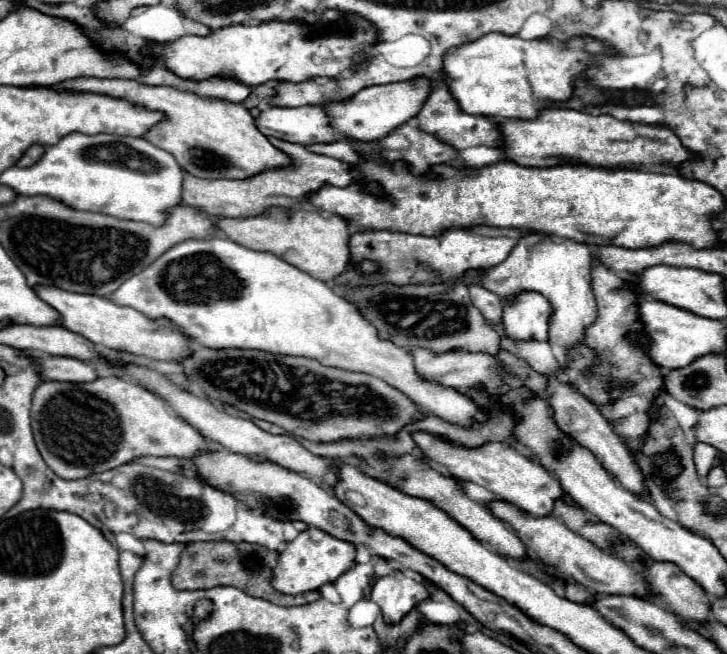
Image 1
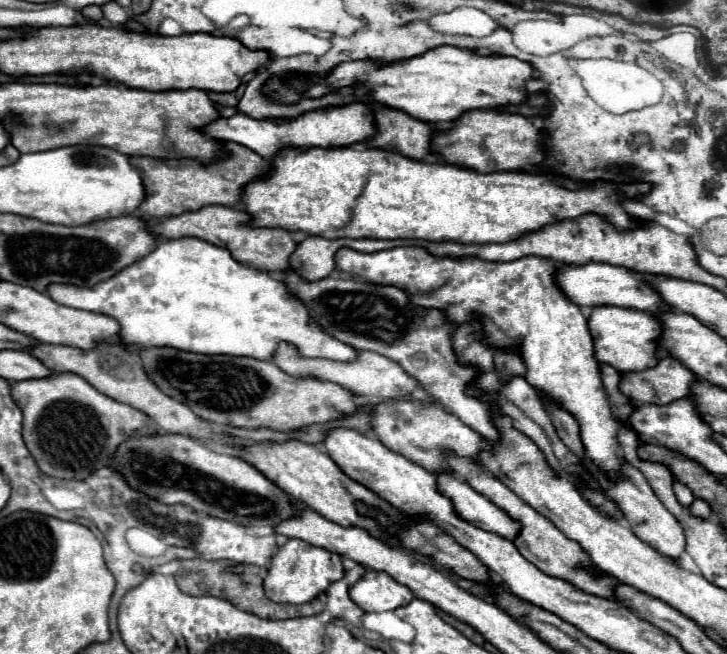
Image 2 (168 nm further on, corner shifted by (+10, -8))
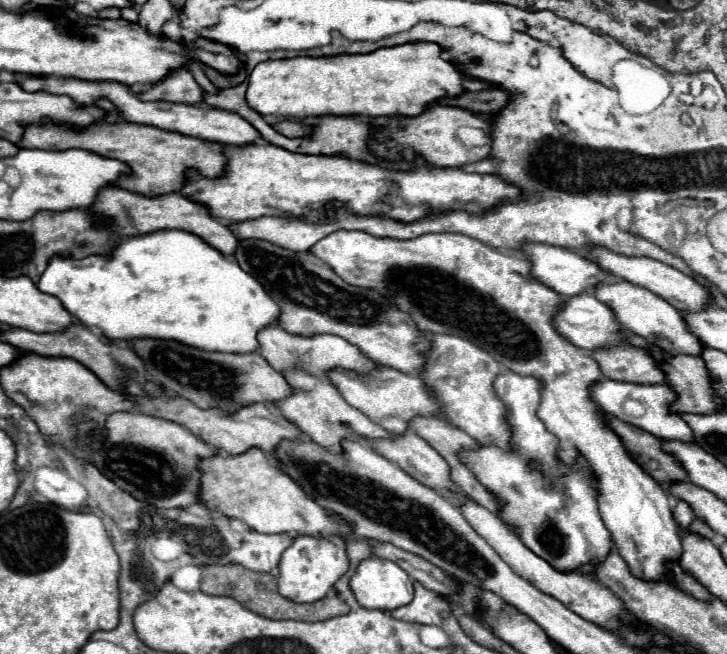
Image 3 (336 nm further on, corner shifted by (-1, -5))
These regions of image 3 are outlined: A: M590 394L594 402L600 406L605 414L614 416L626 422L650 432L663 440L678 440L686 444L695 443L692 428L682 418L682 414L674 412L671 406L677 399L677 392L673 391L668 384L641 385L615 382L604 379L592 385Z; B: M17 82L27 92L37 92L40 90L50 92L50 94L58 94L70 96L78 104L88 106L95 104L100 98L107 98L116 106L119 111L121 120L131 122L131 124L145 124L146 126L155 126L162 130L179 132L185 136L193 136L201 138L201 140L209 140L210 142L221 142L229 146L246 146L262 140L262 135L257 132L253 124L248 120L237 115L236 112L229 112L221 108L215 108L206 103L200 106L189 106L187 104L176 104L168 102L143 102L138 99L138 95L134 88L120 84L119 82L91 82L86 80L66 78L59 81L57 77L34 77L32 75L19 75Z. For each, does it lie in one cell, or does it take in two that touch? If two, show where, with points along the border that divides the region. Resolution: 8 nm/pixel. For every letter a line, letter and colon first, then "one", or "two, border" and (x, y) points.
A: one
B: one

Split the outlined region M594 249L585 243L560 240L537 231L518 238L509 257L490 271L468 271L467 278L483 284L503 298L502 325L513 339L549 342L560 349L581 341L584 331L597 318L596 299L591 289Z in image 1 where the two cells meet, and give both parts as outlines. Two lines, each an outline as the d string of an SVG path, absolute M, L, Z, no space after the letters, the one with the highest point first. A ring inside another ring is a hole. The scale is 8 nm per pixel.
M530 231L518 238L517 245L512 249L509 257L490 271L468 271L467 278L474 278L475 282L483 284L503 298L503 302L513 300L522 291L538 291L549 299L554 314L550 319L550 338L548 342L560 349L571 348L581 341L584 331L597 318L596 299L591 289L591 270L594 249L585 243L560 240L537 231Z
M522 291L504 302L502 325L513 339L548 342L552 314L549 299L538 291Z

